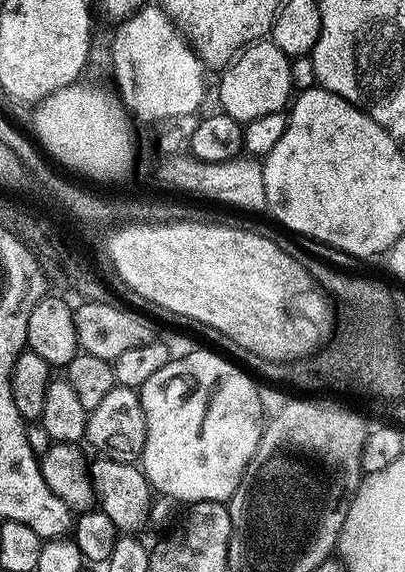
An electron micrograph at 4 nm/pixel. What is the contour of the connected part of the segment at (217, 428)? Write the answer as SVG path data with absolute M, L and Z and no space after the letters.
M197 348L182 359L170 359L160 372L144 380L140 388L146 417L146 439L140 469L157 493L159 490L181 504L226 502L230 499L260 444L264 429L259 383L237 361L218 354Z

